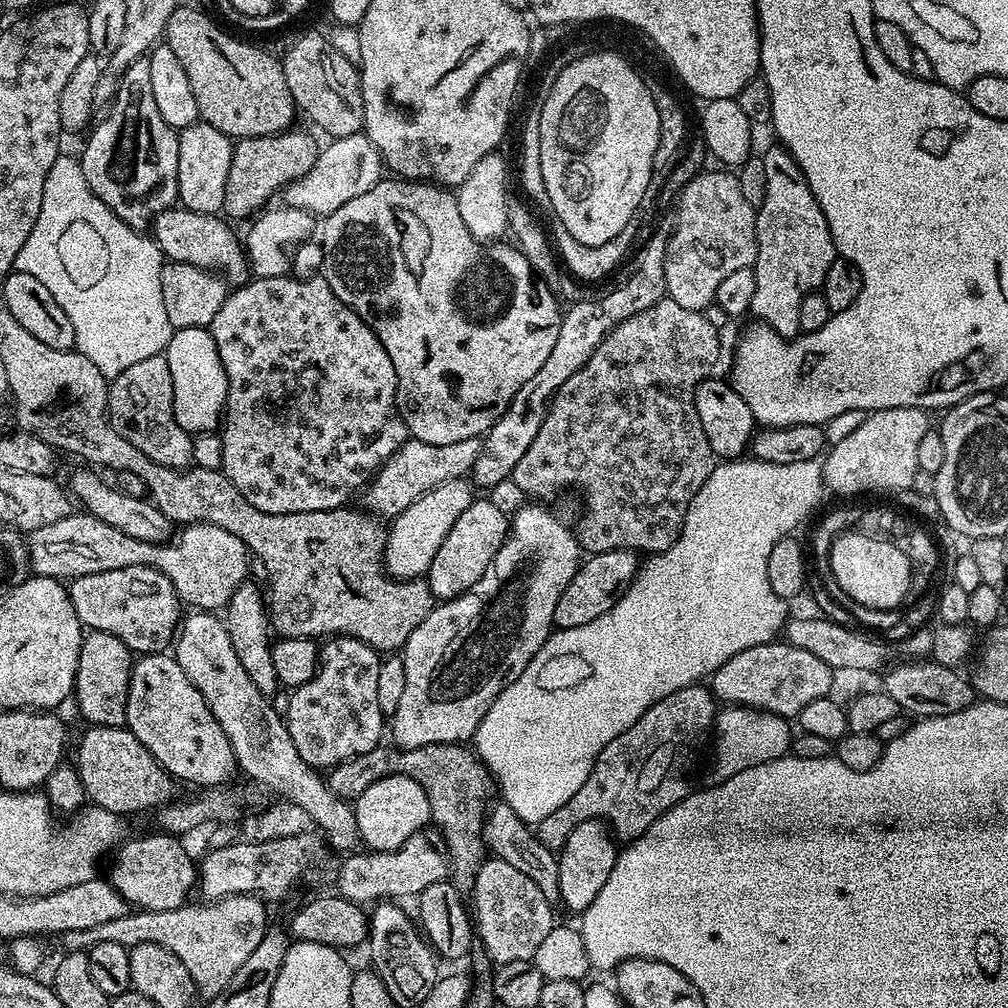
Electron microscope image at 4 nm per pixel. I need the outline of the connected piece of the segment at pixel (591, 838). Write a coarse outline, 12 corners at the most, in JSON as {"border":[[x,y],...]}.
{"border":[[605,821],[570,830],[558,853],[559,903],[583,914],[614,870]]}

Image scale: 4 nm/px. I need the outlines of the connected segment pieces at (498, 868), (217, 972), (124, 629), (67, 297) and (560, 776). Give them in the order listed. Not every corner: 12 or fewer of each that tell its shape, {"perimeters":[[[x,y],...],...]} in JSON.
{"perimeters":[[[502,859],[476,875],[472,916],[497,965],[535,959],[553,903]],[[253,894],[134,910],[65,933],[67,951],[154,942],[207,1002],[228,988],[269,921]],[[157,568],[77,576],[85,629],[136,654],[164,652],[182,623]],[[56,157],[15,271],[105,378],[174,329],[151,235]],[[819,459],[717,463],[616,605],[553,631],[474,737],[530,826],[789,601]]]}

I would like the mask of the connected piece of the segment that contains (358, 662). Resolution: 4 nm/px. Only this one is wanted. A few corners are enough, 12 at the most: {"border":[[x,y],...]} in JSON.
{"border":[[321,647],[291,693],[288,733],[317,770],[381,747],[381,653]]}

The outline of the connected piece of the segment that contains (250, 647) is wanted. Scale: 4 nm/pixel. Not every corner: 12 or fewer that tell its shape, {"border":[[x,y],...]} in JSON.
{"border":[[249,578],[234,590],[222,619],[230,646],[269,698],[274,629],[266,596]]}

